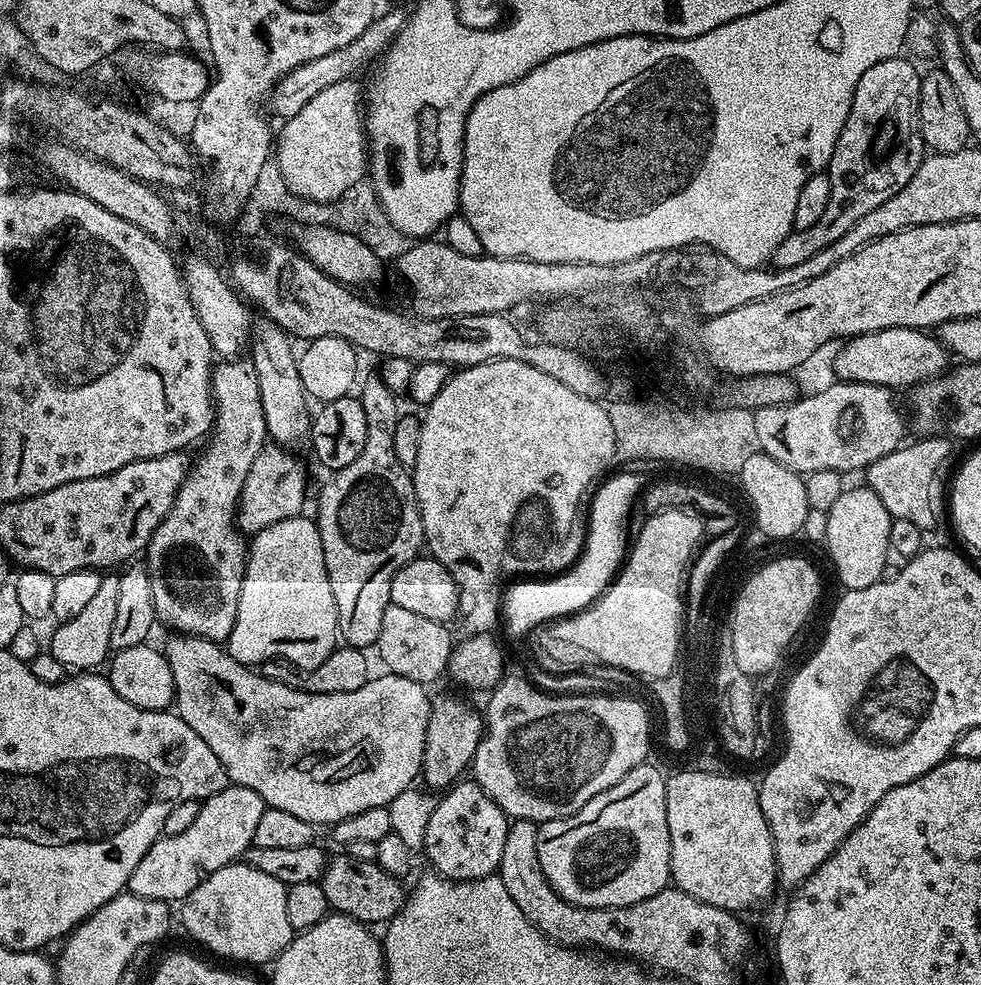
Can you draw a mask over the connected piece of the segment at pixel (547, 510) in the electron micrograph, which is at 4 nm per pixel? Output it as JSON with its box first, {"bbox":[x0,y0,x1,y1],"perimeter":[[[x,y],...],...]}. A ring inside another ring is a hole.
{"bbox":[492,488,593,586],"perimeter":[[[584,488],[580,500],[576,500],[576,512],[572,520],[556,524],[556,512],[544,496],[524,496],[508,520],[508,532],[504,532],[504,548],[500,548],[500,560],[496,560],[496,576],[492,585],[500,586],[517,578],[547,578],[572,567],[584,549],[586,529],[589,525],[589,507],[593,499],[593,488]]]}

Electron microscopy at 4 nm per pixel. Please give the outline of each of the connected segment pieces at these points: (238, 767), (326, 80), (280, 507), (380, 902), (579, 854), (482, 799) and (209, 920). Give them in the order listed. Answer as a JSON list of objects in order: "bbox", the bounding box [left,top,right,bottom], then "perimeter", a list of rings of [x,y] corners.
[{"bbox":[162,634,431,826],"perimeter":[[[183,634],[169,637],[162,644],[162,651],[174,674],[175,711],[214,750],[229,781],[254,790],[267,807],[287,810],[313,826],[333,826],[363,811],[387,808],[398,794],[417,783],[431,708],[430,696],[424,693],[425,685],[410,678],[383,674],[373,675],[366,686],[346,690],[346,694],[305,692],[303,687],[291,688],[280,680],[259,676],[256,673],[259,671],[235,660],[227,647],[215,640]]]},{"bbox":[266,8,409,118],"perimeter":[[[392,8],[389,12],[383,12],[381,11],[372,19],[370,26],[366,26],[366,30],[362,30],[362,34],[358,34],[358,38],[354,38],[354,42],[350,42],[350,46],[330,50],[330,54],[322,54],[322,58],[314,58],[310,62],[299,64],[290,74],[283,76],[273,86],[272,92],[266,98],[267,111],[269,113],[272,111],[274,115],[280,116],[279,118],[298,114],[298,110],[302,110],[302,106],[306,106],[306,102],[310,102],[310,98],[314,98],[314,94],[326,90],[326,86],[334,86],[334,82],[353,79],[356,74],[354,72],[359,70],[360,64],[366,63],[371,56],[379,57],[396,39],[397,34],[402,31],[404,23],[409,18],[409,13],[403,12],[400,8]]]},{"bbox":[236,442,308,534],"perimeter":[[[275,442],[265,443],[265,446],[262,450],[258,450],[258,458],[254,458],[254,462],[250,462],[250,474],[246,474],[244,479],[244,485],[240,491],[240,503],[236,509],[236,526],[240,529],[241,533],[244,534],[255,534],[266,530],[266,526],[274,526],[274,522],[282,522],[286,518],[294,518],[295,516],[301,515],[305,511],[304,508],[304,491],[308,488],[308,476],[304,473],[304,464],[300,460],[295,460],[291,456],[289,449],[287,447],[281,446]]]},{"bbox":[318,854,406,926],"perimeter":[[[347,854],[332,856],[324,868],[324,875],[318,883],[322,886],[322,894],[326,894],[329,909],[341,916],[349,916],[369,926],[387,925],[400,912],[406,899],[406,888],[403,888],[397,877],[390,875],[375,860],[359,860]]]},{"bbox":[538,762,670,908],"perimeter":[[[645,762],[630,770],[610,790],[602,790],[582,810],[566,818],[548,820],[538,827],[538,862],[550,886],[566,902],[579,908],[625,908],[646,898],[654,898],[669,887],[670,826],[666,822],[666,776]]]},{"bbox":[423,779,509,880],"perimeter":[[[461,779],[452,784],[443,795],[445,796],[436,800],[434,810],[430,814],[430,822],[426,822],[423,855],[428,855],[429,862],[436,867],[433,869],[448,880],[477,880],[493,875],[500,866],[502,846],[506,846],[509,817],[488,797],[482,786],[476,784],[475,779]]]},{"bbox":[180,862,294,964],"perimeter":[[[237,862],[227,864],[222,870],[210,874],[182,901],[184,908],[180,916],[184,919],[184,928],[200,944],[205,944],[212,952],[225,956],[228,960],[245,960],[248,964],[264,964],[275,961],[280,952],[292,941],[294,935],[290,926],[290,918],[286,918],[285,884],[278,878],[270,878],[270,874],[262,874],[262,870],[254,870],[254,866]]]}]

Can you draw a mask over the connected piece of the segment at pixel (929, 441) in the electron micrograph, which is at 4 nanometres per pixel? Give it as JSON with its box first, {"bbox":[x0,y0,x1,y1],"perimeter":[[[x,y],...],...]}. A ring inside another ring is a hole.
{"bbox":[866,434,953,530],"perimeter":[[[928,434],[896,448],[890,454],[878,458],[866,469],[867,487],[882,500],[892,518],[907,518],[914,526],[931,530],[946,512],[946,489],[953,471],[952,444],[947,435]]]}

